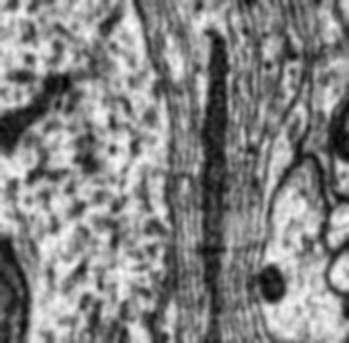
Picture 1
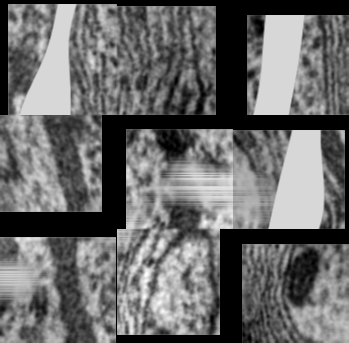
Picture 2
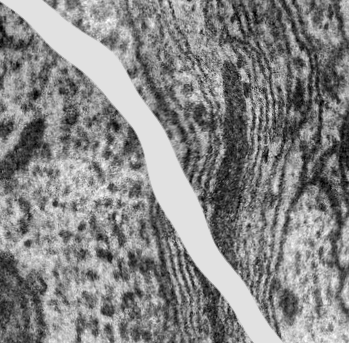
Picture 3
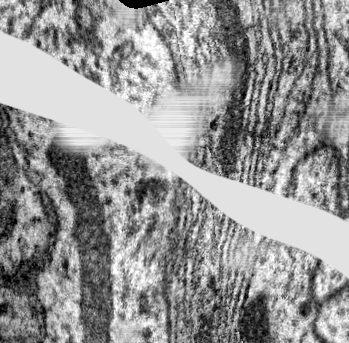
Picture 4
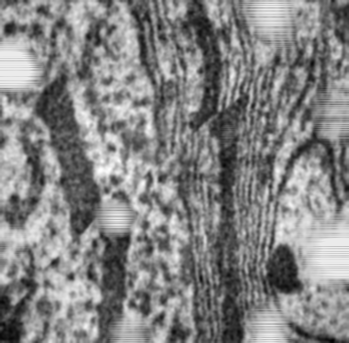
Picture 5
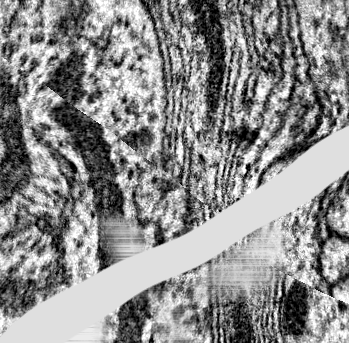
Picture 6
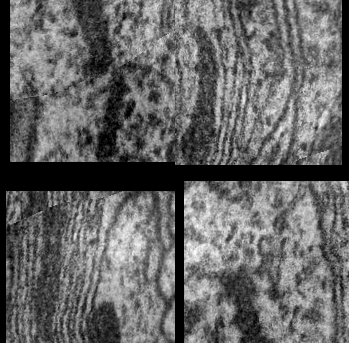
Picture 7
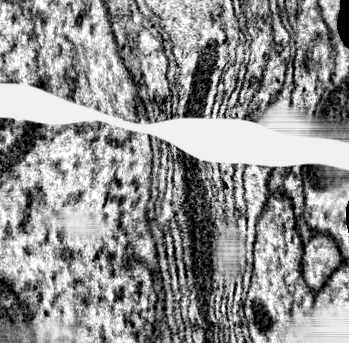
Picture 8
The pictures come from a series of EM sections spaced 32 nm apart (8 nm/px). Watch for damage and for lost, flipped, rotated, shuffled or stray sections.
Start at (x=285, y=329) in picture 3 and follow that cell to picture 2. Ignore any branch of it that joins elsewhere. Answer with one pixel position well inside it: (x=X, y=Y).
(x=320, y=298)

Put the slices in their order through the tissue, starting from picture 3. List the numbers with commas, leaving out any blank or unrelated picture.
3, 8, 1, 7, 5, 4, 6, 2

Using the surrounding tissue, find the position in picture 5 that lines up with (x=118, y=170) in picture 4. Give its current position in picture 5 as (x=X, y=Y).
(x=105, y=125)

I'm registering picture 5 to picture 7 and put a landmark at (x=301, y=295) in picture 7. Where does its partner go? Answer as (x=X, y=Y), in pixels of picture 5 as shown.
(x=121, y=110)

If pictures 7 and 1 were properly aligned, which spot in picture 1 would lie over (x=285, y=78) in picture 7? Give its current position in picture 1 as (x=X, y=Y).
(x=295, y=60)

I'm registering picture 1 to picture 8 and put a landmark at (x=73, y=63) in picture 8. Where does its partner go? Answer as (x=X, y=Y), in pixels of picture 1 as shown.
(x=95, y=57)

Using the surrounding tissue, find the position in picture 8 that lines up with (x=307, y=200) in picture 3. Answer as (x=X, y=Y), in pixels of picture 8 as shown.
(x=271, y=219)

